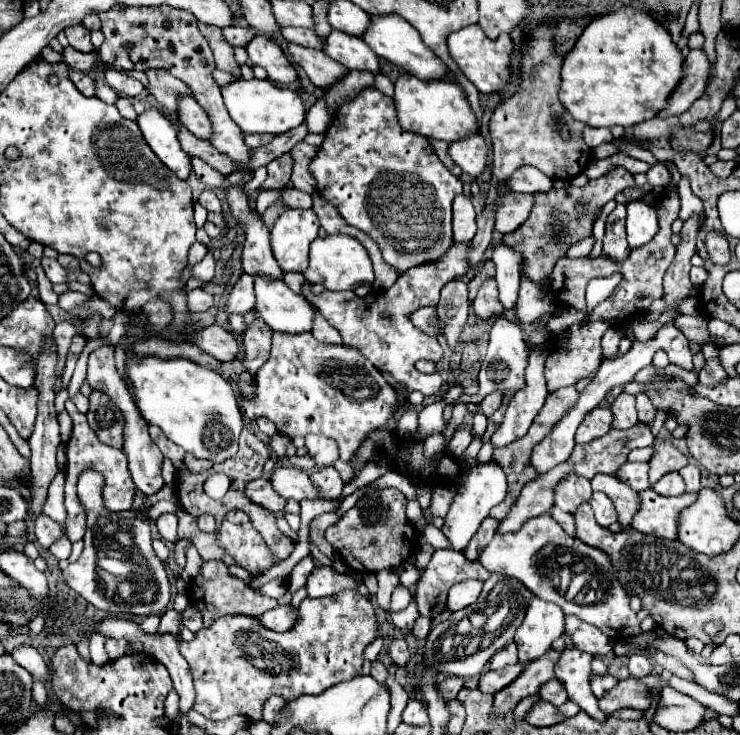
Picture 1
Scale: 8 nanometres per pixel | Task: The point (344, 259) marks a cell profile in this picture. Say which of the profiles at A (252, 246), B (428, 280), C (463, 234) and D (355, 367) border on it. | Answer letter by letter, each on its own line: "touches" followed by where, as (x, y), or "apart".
A: apart
B: touches (340, 290)
C: apart
D: apart

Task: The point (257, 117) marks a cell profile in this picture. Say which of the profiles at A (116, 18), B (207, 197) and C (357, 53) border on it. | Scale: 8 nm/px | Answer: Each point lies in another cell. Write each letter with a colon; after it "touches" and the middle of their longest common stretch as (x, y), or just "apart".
A: touches (228, 112)
B: apart
C: apart

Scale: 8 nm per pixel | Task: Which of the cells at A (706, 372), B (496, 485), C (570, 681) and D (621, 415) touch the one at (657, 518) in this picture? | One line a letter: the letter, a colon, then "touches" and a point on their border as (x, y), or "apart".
A: apart
B: apart
C: apart
D: apart

